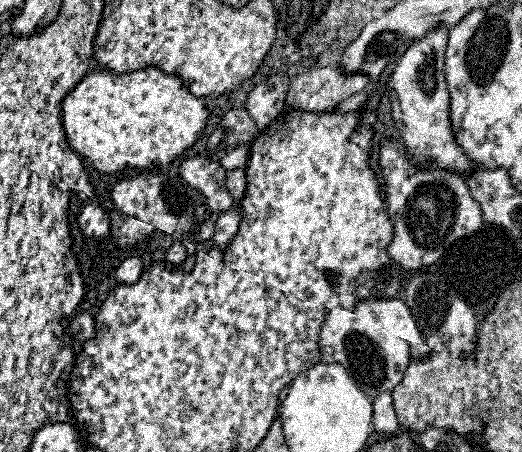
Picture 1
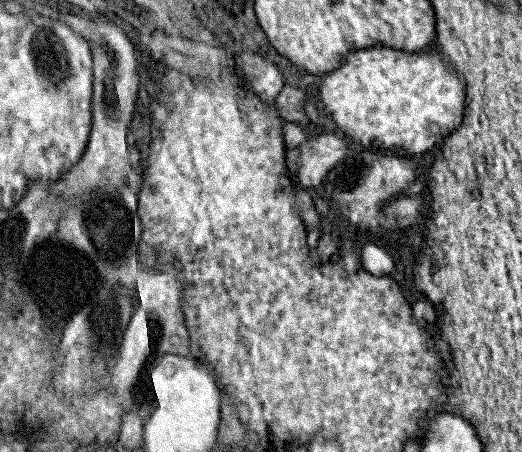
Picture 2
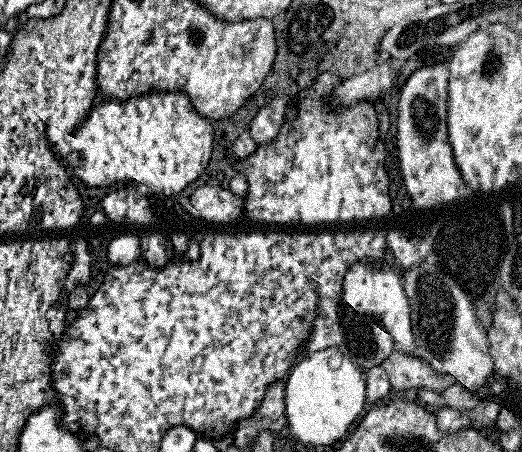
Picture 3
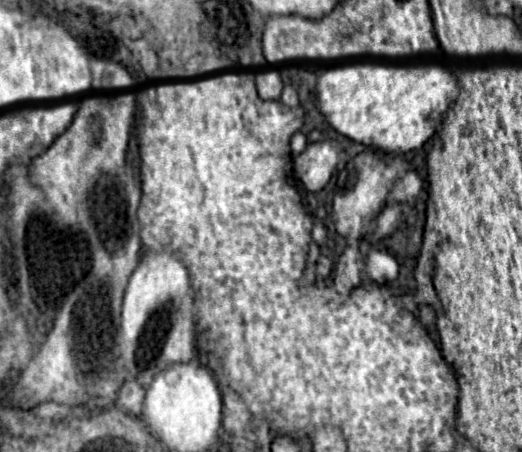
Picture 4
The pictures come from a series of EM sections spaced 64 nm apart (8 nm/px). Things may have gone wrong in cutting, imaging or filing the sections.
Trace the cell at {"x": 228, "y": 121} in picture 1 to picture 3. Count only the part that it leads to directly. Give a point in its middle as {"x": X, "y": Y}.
{"x": 244, "y": 146}

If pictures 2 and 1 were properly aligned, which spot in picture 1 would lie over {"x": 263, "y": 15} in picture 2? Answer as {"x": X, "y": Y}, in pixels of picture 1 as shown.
{"x": 267, "y": 38}

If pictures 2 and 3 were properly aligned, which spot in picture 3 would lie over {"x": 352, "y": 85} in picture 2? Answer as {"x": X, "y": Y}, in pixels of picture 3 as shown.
{"x": 180, "y": 132}

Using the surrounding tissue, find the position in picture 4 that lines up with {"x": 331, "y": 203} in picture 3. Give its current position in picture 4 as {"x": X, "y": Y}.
{"x": 204, "y": 163}

